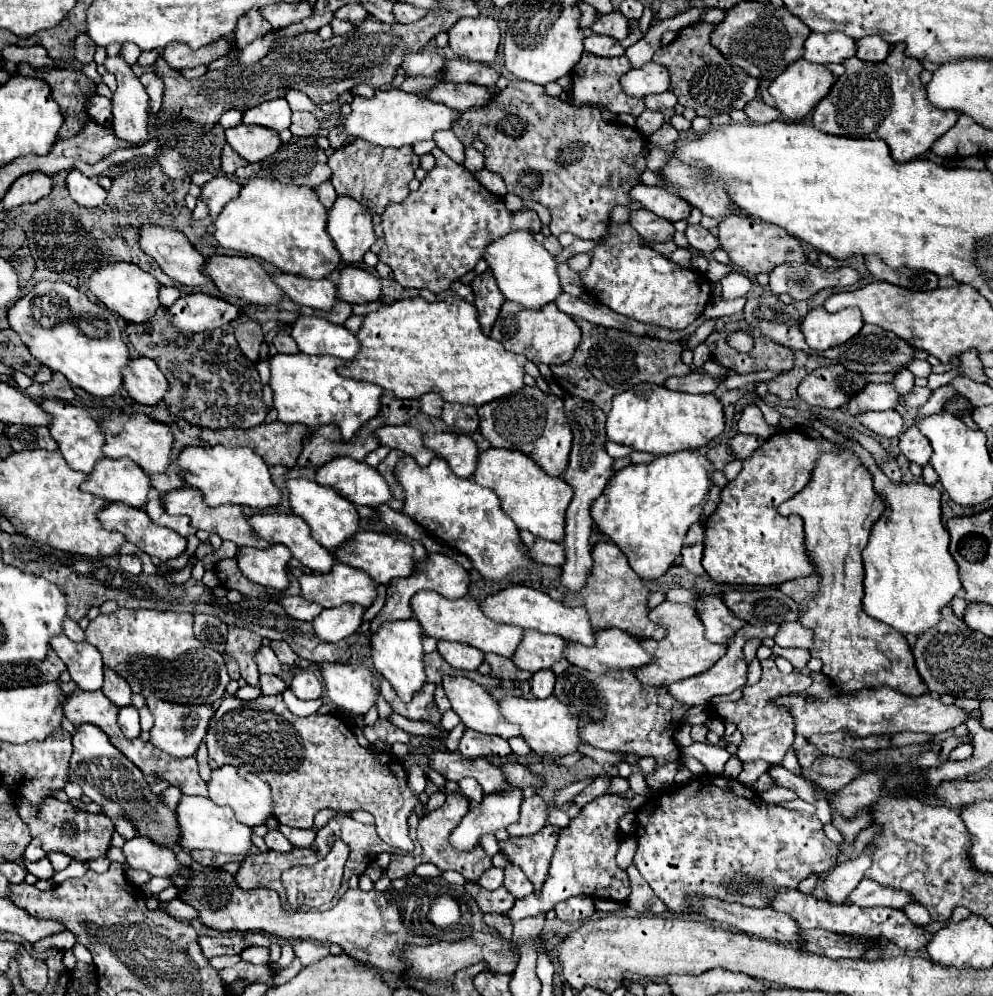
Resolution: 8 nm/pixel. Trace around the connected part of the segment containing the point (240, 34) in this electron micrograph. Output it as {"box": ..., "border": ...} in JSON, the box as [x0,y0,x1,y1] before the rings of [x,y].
{"box":[235,10,271,50],"border":[[[253,10],[251,14],[245,14],[245,18],[241,18],[241,22],[237,22],[237,30],[235,30],[237,50],[243,50],[253,40],[263,38],[267,32],[271,32],[271,26],[259,16],[259,10]]]}

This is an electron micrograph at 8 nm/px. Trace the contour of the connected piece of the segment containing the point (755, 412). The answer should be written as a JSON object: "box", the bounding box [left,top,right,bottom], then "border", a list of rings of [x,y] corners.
{"box":[737,404,779,438],"border":[[[757,404],[745,406],[743,416],[737,422],[737,428],[743,434],[755,434],[755,436],[761,436],[761,438],[769,438],[779,430],[779,426],[773,426],[773,424],[765,422],[765,416],[763,416],[763,412]]]}

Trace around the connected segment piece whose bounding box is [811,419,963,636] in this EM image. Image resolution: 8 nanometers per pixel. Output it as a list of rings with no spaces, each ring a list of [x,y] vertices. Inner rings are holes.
[[[820,420],[811,422],[814,429],[820,432],[822,437],[844,445],[852,449],[868,467],[872,474],[874,486],[878,495],[882,497],[885,510],[871,529],[871,540],[869,546],[863,552],[863,564],[865,564],[865,598],[863,598],[863,610],[875,618],[881,620],[889,626],[893,626],[897,632],[903,636],[921,636],[933,626],[941,622],[941,608],[951,604],[953,596],[961,592],[961,578],[959,578],[959,568],[949,554],[949,532],[941,524],[941,492],[935,490],[933,486],[927,484],[917,484],[917,482],[903,482],[903,484],[893,484],[885,473],[879,468],[873,456],[865,450],[857,441],[845,439],[841,434],[835,432],[831,427],[825,426]]]

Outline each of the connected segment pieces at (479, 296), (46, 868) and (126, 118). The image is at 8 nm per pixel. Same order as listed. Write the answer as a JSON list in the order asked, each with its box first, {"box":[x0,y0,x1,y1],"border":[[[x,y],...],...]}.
[{"box":[471,270,505,336],"border":[[[491,270],[479,274],[471,282],[471,288],[473,288],[473,294],[475,294],[475,302],[473,304],[479,310],[479,324],[483,328],[483,334],[489,336],[491,326],[493,326],[497,314],[499,314],[499,308],[505,302],[505,296],[501,294]]]},{"box":[25,858,55,880],"border":[[[43,858],[43,860],[39,860],[39,862],[33,862],[33,864],[27,862],[25,868],[27,868],[27,872],[31,872],[33,876],[37,876],[39,880],[51,880],[53,874],[55,874],[55,870],[53,870],[53,866],[51,866],[51,862],[49,862],[47,858]]]},{"box":[105,56,149,142],"border":[[[123,56],[107,58],[105,70],[117,76],[117,90],[113,92],[113,130],[127,142],[139,142],[147,138],[149,118],[149,96],[145,86],[139,82],[131,66]]]}]

